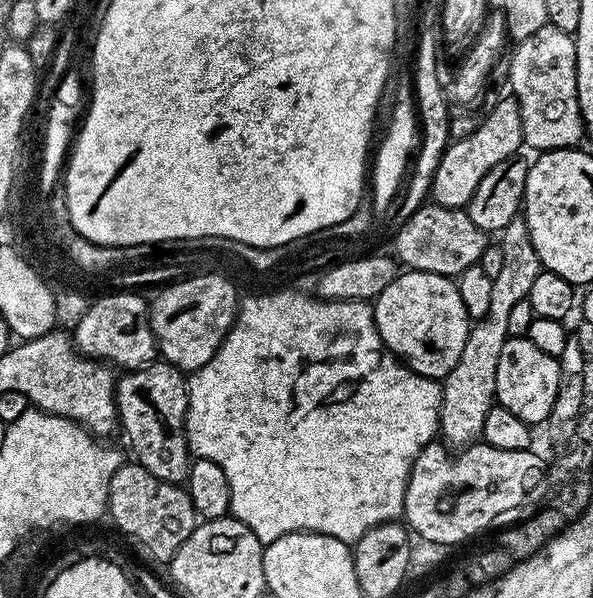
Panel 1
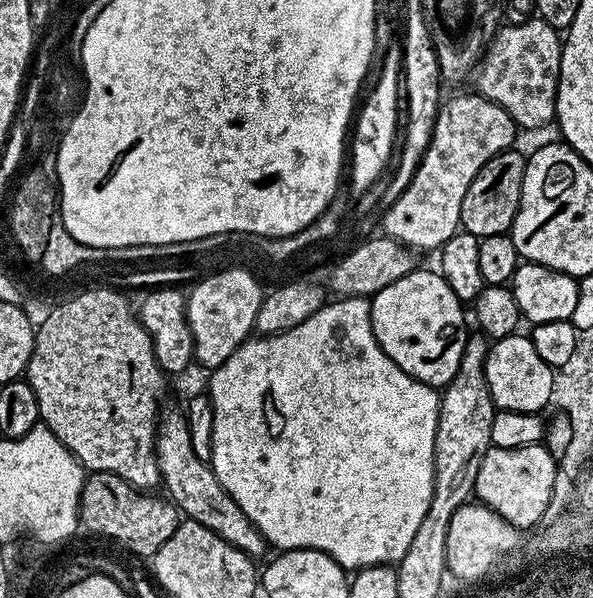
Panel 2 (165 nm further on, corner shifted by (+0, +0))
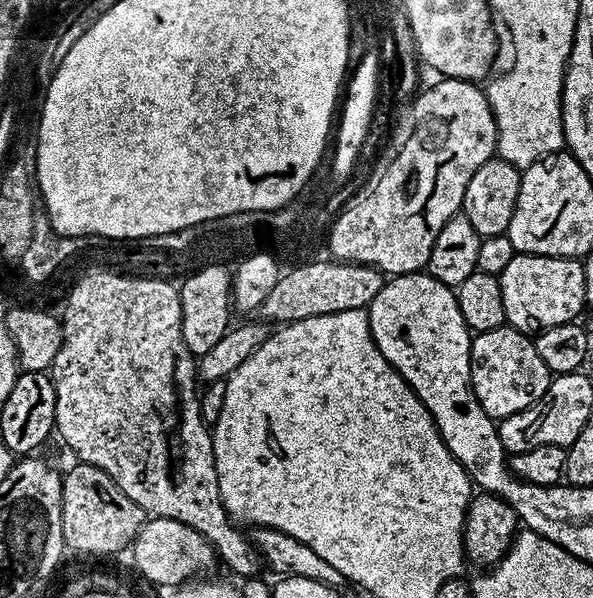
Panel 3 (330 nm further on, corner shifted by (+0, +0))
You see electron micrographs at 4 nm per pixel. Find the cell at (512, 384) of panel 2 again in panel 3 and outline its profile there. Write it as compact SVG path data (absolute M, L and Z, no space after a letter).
M505 326L473 335L470 350L472 389L486 414L499 422L518 410L526 410L546 394L550 371L539 357L535 343L525 333Z

